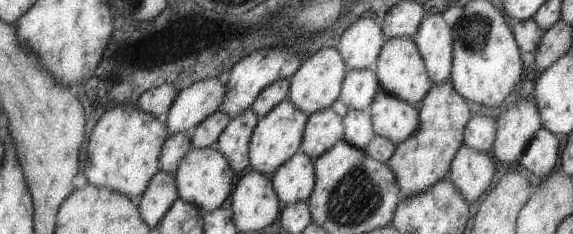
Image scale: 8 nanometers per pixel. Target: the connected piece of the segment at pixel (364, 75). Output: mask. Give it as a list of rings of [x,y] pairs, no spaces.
[[[350,69],[344,77],[339,98],[349,110],[365,111],[369,110],[380,88],[380,81],[374,69]]]

